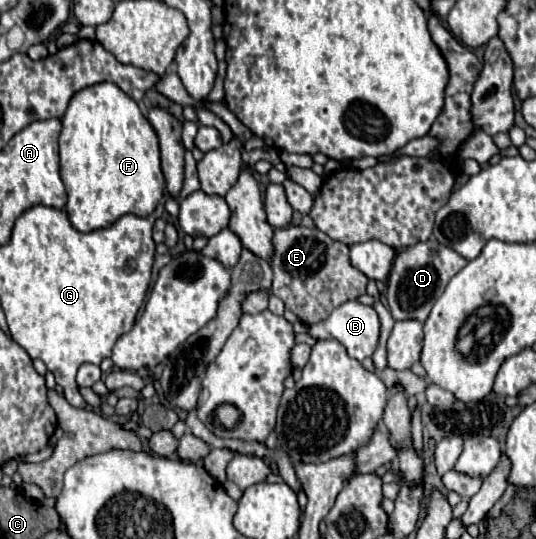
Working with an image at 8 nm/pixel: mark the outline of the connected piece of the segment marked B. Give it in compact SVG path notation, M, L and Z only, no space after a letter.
M349 300L337 306L325 322L309 326L311 338L335 338L355 360L373 356L379 340L379 318L373 306Z

